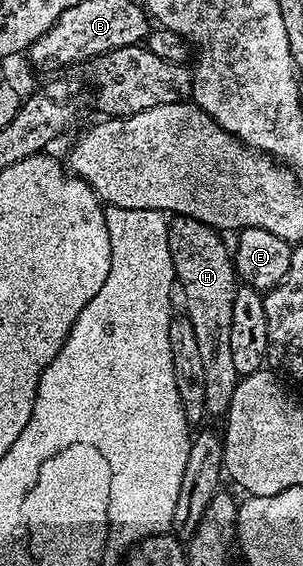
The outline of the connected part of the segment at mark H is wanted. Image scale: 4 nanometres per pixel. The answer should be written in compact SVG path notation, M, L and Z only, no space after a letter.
M188 215L170 220L167 244L175 266L178 286L183 286L183 299L187 302L185 318L197 333L197 349L201 349L201 362L205 364L204 412L208 416L226 416L233 401L235 387L241 376L233 369L233 353L229 349L229 328L233 325L233 297L237 276L232 252L223 244L224 236L208 223L197 221Z

